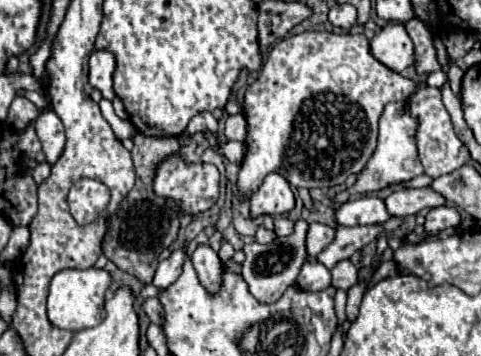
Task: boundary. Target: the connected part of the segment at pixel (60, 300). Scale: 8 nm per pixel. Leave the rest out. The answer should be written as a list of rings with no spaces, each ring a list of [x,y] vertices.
[[[64,269],[62,273],[56,273],[50,283],[50,295],[48,295],[48,319],[58,329],[68,331],[80,331],[94,327],[102,321],[102,307],[104,307],[104,293],[110,285],[110,275],[104,269]]]

